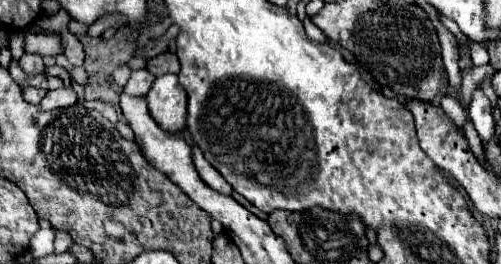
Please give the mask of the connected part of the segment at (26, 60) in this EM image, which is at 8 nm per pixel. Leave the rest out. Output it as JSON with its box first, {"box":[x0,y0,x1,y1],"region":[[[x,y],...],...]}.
{"box":[19,52,45,74],"region":[[[25,52],[25,54],[21,56],[19,64],[21,64],[21,68],[23,68],[25,74],[41,74],[41,72],[45,70],[43,58],[37,56],[37,54],[29,54],[29,52]]]}

